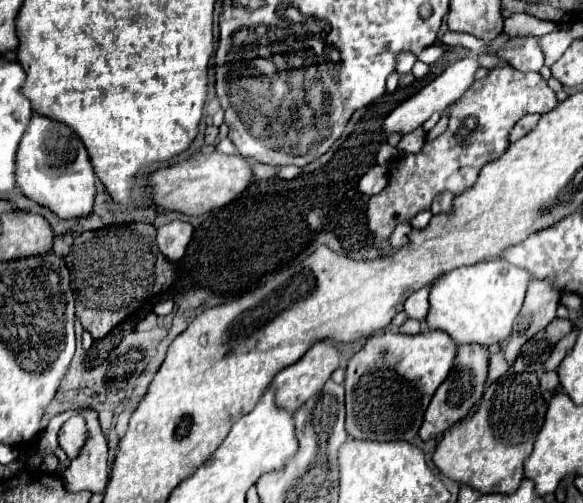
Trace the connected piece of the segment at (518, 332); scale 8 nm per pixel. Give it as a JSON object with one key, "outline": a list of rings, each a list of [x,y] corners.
{"outline":[[[533,278],[527,288],[527,296],[523,308],[519,312],[517,324],[513,326],[513,334],[505,348],[507,362],[513,364],[515,356],[519,354],[521,346],[539,330],[547,328],[547,324],[555,318],[555,310],[559,306],[561,294],[549,284],[549,280]]]}

